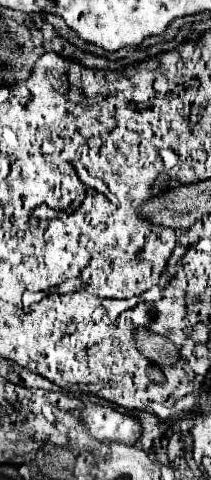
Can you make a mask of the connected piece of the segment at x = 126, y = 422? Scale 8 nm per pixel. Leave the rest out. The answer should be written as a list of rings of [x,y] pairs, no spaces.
[[[85,404],[79,408],[83,426],[101,440],[117,440],[123,444],[137,444],[137,438],[141,434],[141,424],[135,416],[119,414],[113,408],[97,406],[97,404]]]

